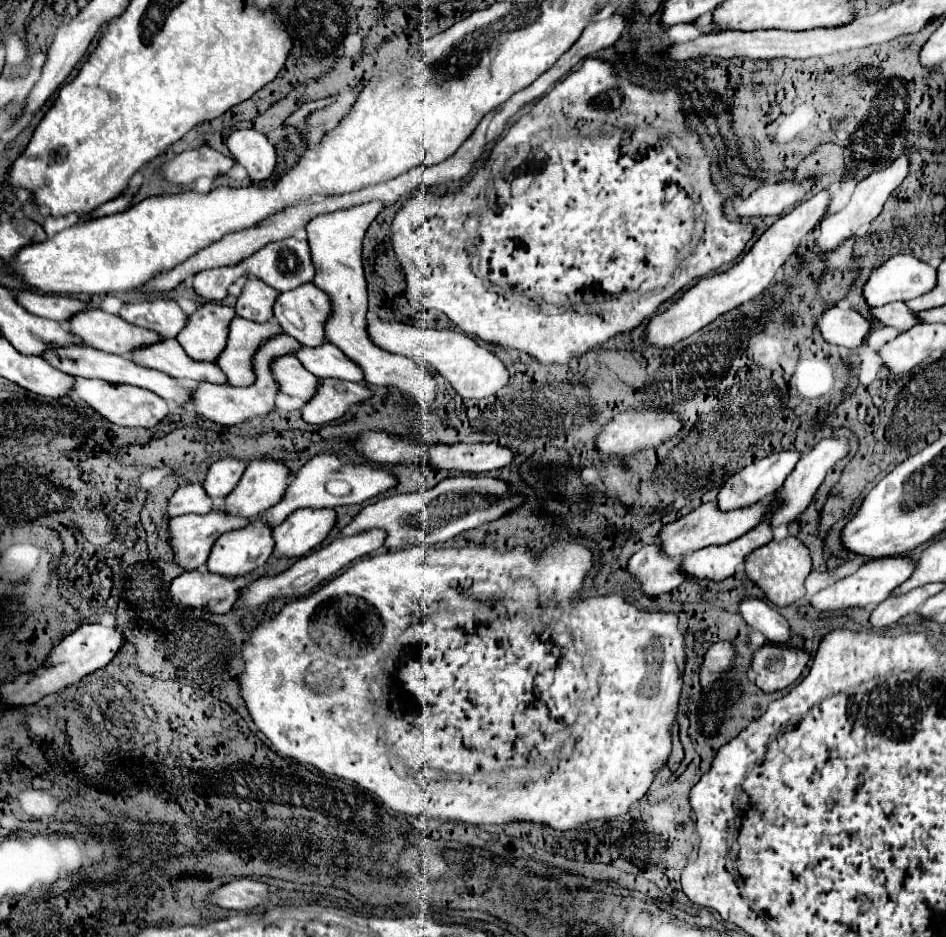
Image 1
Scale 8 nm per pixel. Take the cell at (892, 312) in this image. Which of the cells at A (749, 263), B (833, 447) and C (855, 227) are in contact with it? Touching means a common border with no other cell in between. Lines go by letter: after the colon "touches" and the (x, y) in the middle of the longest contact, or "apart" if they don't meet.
A: apart
B: apart
C: apart

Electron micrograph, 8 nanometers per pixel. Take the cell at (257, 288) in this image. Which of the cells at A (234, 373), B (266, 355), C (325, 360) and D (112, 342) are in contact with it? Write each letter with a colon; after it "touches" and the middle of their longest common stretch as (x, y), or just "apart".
A: touches (251, 319)
B: apart
C: apart
D: apart

